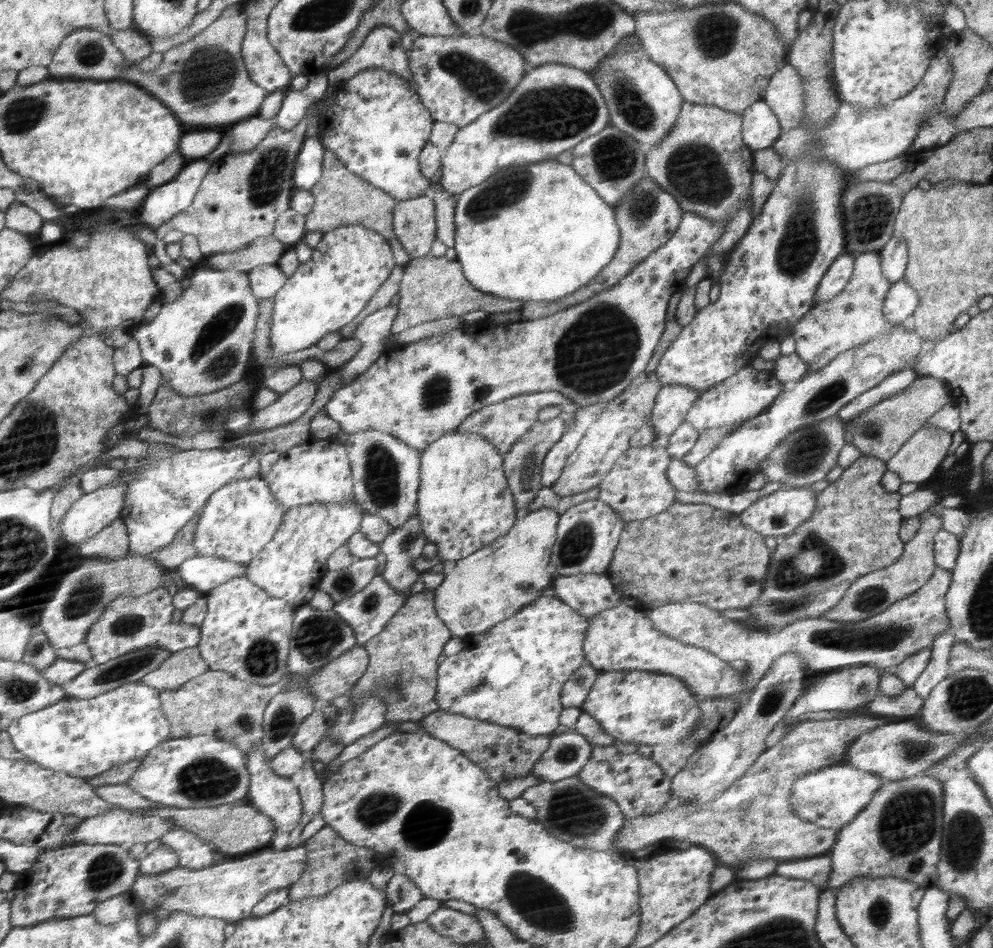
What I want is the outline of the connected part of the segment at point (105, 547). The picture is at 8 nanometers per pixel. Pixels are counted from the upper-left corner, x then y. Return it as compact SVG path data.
M120 517L107 526L99 535L80 545L84 556L126 557L131 548L130 527Z

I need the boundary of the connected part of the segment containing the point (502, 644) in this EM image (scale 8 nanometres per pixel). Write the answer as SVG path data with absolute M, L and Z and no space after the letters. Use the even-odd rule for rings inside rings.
M540 595L510 619L492 627L488 634L477 636L472 648L464 648L457 654L444 657L438 670L439 710L464 715L481 721L519 729L536 735L550 734L558 728L558 716L562 710L562 688L576 671L587 664L583 646L586 642L589 617L576 612L559 597Z

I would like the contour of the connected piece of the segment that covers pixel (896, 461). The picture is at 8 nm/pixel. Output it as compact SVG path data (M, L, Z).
M927 428L917 431L887 461L890 472L896 472L902 482L924 482L939 471L953 441L953 433Z

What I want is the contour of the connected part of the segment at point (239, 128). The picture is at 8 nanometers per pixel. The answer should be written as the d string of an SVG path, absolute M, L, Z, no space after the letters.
M260 116L237 123L232 130L229 154L248 154L275 126L275 119Z

